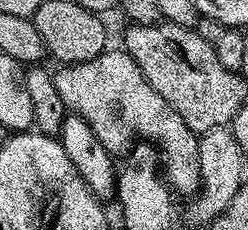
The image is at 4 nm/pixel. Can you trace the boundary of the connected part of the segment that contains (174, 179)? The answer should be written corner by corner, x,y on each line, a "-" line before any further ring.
107,49
92,61
62,65
57,69
59,71
55,70
53,77
56,89
60,92
60,101
64,101
69,114
84,117
84,121
88,121
88,125
92,125
92,131
96,133
96,137
100,137
104,149
108,149
112,153
119,153
118,151
124,150
137,135
142,139
151,139
158,146
159,153
162,154
160,167
164,172
167,184
179,196
194,197
201,192
202,166
198,150
199,136
192,129
188,129
188,125
184,125
184,117
180,117
180,113
176,113
176,109
172,109
172,105
168,105
168,101
164,101
164,97
160,97
160,93
156,93
156,89
152,89
152,85
144,77
140,65
131,55
126,54
122,49
118,49
118,51

